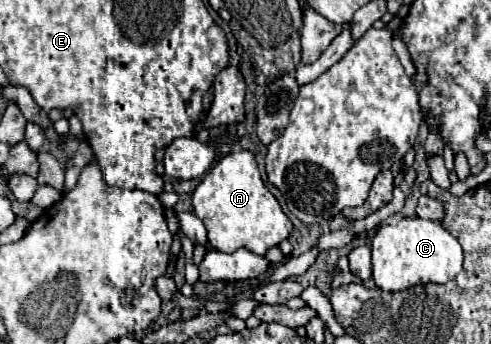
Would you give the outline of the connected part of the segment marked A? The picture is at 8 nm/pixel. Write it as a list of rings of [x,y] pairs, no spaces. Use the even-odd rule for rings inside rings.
[[[235,149],[223,155],[193,191],[193,209],[207,227],[211,247],[221,253],[235,253],[237,249],[247,247],[257,255],[265,255],[269,247],[279,245],[293,231],[289,217],[263,185],[257,161],[251,151]]]

